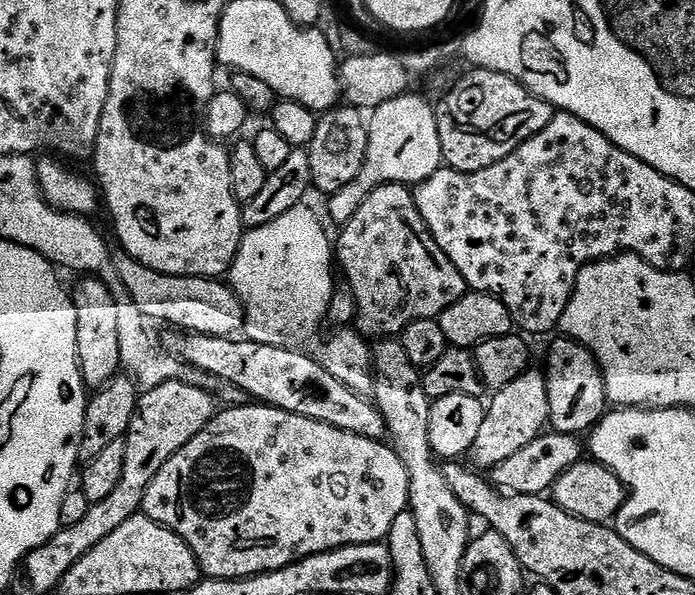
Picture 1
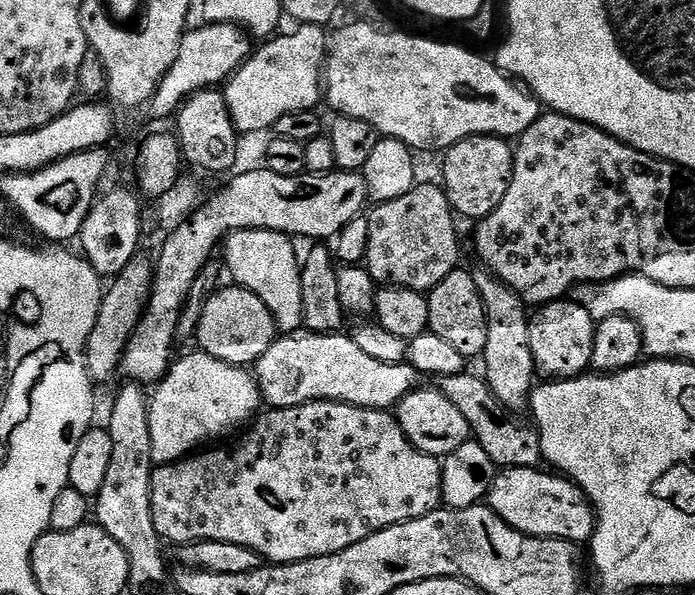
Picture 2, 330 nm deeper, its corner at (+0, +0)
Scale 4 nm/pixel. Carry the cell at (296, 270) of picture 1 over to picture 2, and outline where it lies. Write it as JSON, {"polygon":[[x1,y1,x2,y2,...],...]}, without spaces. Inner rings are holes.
{"polygon":[[237,228,228,233,222,244,222,259,229,277,233,276,235,283,241,288,250,290,270,310,277,329,281,333,301,331,304,315,302,314,302,282,300,281,301,257,296,257,293,237,283,232,267,232,265,228]]}

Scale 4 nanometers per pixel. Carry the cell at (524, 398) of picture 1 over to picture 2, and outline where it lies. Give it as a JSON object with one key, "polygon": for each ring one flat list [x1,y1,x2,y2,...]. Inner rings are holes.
{"polygon":[[565,298,549,304,541,304,530,316,530,350,534,354,536,371,541,377,553,380,573,380,575,376,583,376,592,368,594,354,594,334,598,321,576,300]]}

